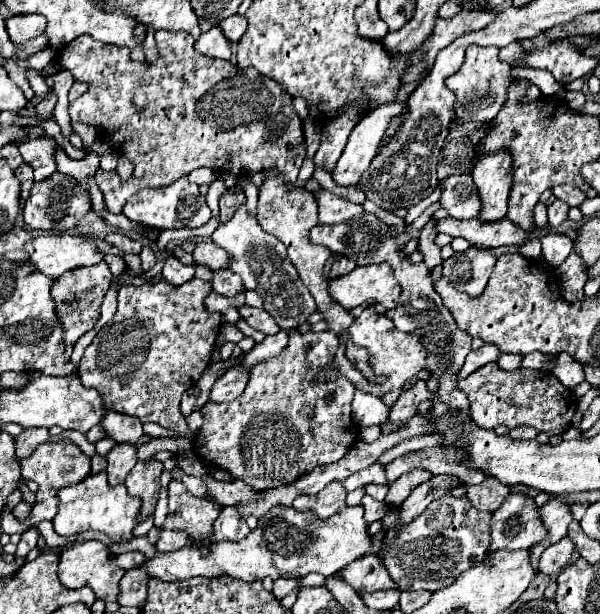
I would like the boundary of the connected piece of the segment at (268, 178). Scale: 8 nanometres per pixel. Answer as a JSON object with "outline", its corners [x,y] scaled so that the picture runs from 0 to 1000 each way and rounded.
{"outline":[[[462,279],[442,282],[442,298],[438,298],[435,311],[432,311],[428,360],[435,363],[438,376],[458,383],[478,402],[482,422],[492,432],[502,458],[508,461],[508,467],[515,467],[518,480],[525,484],[528,503],[542,510],[542,523],[548,529],[548,539],[568,546],[568,539],[575,539],[588,526],[588,516],[565,493],[558,493],[545,477],[545,454],[538,451],[538,432],[552,419],[552,409],[545,402],[538,402],[538,399],[518,399],[515,396],[515,373],[532,363],[528,360],[528,331],[518,321],[515,311],[508,311],[508,308],[478,308],[472,301],[475,301],[472,285],[465,285]]]}

